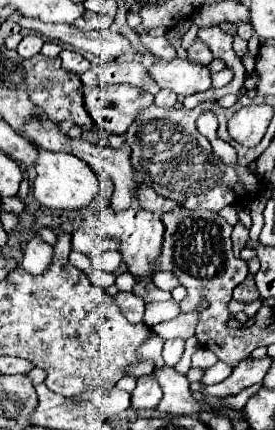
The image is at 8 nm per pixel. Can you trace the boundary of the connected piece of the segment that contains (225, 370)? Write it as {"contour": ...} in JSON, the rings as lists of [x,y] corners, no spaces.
{"contour":[[[218,361],[213,367],[205,370],[201,383],[204,385],[212,385],[226,379],[232,372],[232,368],[222,361]]]}

